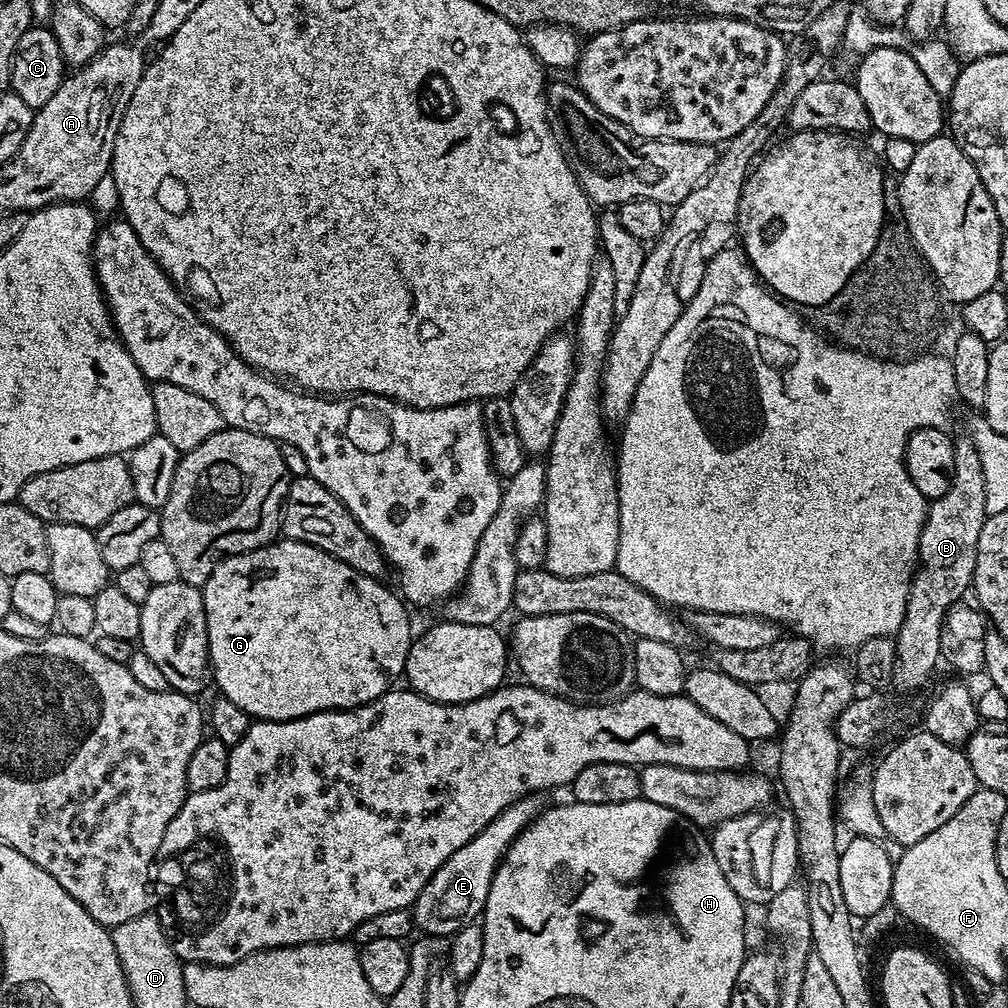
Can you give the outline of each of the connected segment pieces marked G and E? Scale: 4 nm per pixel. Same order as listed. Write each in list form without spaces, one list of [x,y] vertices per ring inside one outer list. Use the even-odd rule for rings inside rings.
[[[287,538],[277,539],[266,544],[262,548],[256,548],[252,552],[243,552],[237,556],[231,556],[222,561],[210,574],[208,581],[202,585],[204,594],[204,613],[206,614],[206,626],[208,627],[208,659],[210,672],[214,677],[214,684],[220,687],[219,695],[235,706],[241,707],[256,720],[297,720],[303,716],[309,716],[315,712],[334,712],[350,708],[360,708],[364,704],[374,702],[379,696],[393,687],[392,684],[404,675],[406,658],[414,639],[412,624],[408,621],[409,609],[405,601],[395,591],[392,592],[386,585],[380,584],[377,577],[367,576],[310,546],[306,542],[298,542]]]
[[[533,794],[506,806],[506,810],[502,810],[498,818],[490,822],[490,826],[483,828],[469,844],[450,854],[450,858],[428,879],[410,909],[415,927],[421,933],[431,937],[451,938],[458,929],[473,923],[483,913],[496,865],[515,842],[516,835],[540,815],[540,800],[539,795]]]

